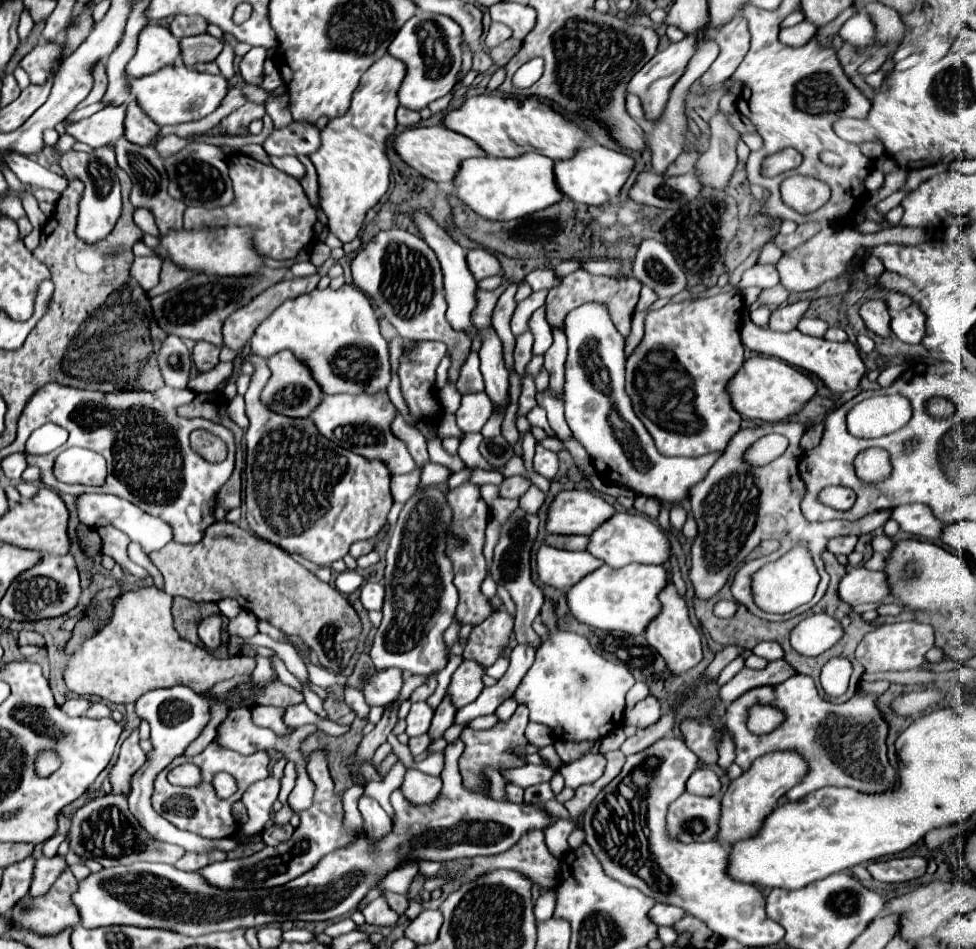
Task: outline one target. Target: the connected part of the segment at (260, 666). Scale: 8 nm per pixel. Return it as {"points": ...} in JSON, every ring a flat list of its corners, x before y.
{"points":[[255,656,255,662,257,662,257,668,251,674,253,680,259,682,259,684,269,684,273,680,273,676,275,676,275,670,273,670,271,662,265,656]]}

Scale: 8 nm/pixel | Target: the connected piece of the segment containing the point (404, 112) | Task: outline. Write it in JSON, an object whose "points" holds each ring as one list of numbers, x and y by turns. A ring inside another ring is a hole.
{"points":[[403,106,397,108,397,124,409,128,409,126,415,126,415,124,419,124,419,122,421,122,419,112,415,112,415,110,407,110,407,108,403,108]]}

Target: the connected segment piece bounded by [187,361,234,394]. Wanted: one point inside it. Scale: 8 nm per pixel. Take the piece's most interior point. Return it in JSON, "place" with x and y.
{"place":[206,382]}

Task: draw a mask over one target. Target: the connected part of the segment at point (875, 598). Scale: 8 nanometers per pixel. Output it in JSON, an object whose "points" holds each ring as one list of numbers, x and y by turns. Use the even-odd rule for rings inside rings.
{"points":[[851,566,839,582,837,592,843,602,847,602,849,606,857,606,879,602,889,594,889,588,883,572,871,572,863,566]]}

